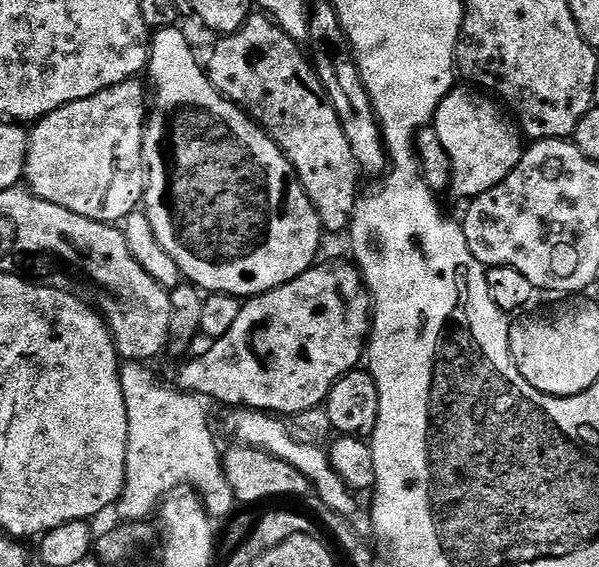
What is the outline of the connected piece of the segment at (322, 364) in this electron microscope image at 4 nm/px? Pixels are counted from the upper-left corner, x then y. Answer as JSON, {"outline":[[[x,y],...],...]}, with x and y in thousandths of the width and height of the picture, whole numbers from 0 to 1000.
{"outline":[[[586,459],[548,460],[543,467],[529,464],[504,485],[497,485],[497,492],[491,492],[462,510],[432,517],[427,524],[412,526],[401,540],[397,563],[391,563],[391,577],[384,577],[384,584],[377,584],[377,591],[359,596],[349,607],[354,610],[336,630],[316,628],[307,633],[316,633],[316,637],[307,637],[295,647],[294,672],[290,672],[292,684],[307,688],[309,693],[327,695],[329,700],[346,704],[349,709],[352,709],[351,705],[369,707],[371,713],[381,714],[379,718],[406,718],[456,732],[479,732],[477,728],[499,732],[519,721],[533,721],[546,707],[551,697],[551,683],[558,683],[558,675],[564,675],[564,668],[571,668],[571,661],[578,661],[586,651],[593,651],[603,642],[611,623],[611,610],[618,600],[623,557],[624,526],[614,515],[614,501],[609,499],[608,487],[601,483],[601,474],[593,464]]]}

